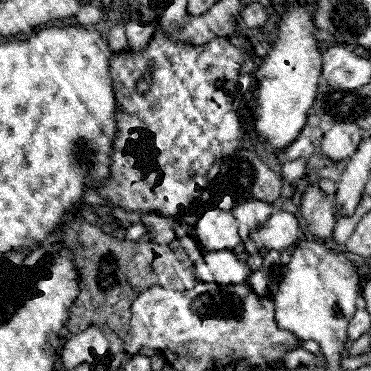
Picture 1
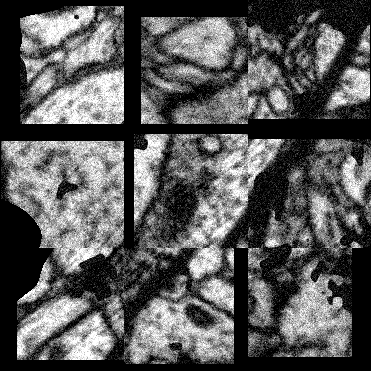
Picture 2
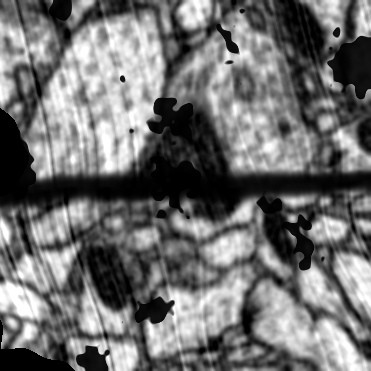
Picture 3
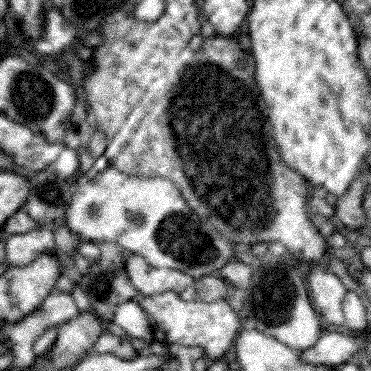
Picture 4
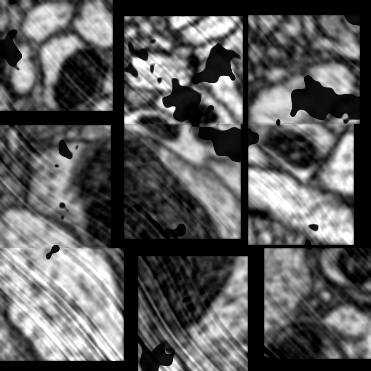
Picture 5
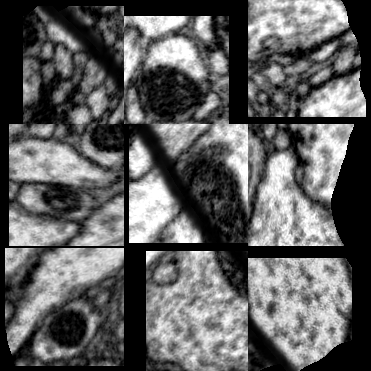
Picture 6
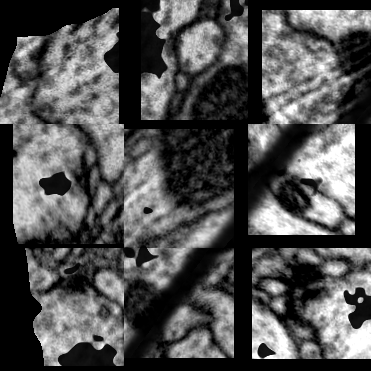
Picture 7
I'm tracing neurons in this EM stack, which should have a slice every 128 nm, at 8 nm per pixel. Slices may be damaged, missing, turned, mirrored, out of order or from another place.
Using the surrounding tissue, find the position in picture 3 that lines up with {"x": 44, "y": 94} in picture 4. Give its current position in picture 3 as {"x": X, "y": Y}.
{"x": 368, "y": 131}

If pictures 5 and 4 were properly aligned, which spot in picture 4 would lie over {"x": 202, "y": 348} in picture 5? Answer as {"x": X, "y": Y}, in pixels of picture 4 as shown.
{"x": 184, "y": 32}

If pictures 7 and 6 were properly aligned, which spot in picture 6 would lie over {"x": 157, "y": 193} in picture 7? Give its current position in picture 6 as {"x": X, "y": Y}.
{"x": 233, "y": 192}

